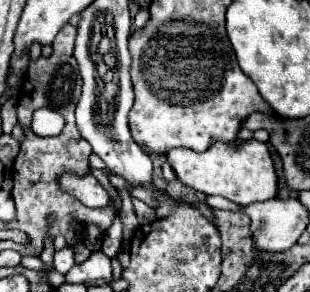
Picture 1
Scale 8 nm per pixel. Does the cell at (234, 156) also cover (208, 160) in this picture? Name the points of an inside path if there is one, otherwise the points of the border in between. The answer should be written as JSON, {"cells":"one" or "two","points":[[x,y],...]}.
{"cells":"one","points":[[223,158]]}

